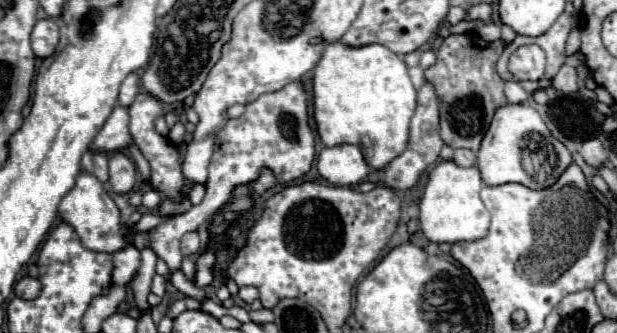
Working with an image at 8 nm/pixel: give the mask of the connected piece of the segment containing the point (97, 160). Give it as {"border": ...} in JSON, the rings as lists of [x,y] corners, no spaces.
{"border":[[[87,150],[85,156],[83,156],[83,170],[87,172],[93,172],[101,182],[107,182],[109,174],[107,174],[107,160],[109,156],[105,152],[93,152],[93,150]]]}

